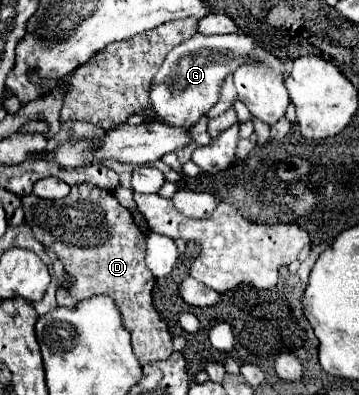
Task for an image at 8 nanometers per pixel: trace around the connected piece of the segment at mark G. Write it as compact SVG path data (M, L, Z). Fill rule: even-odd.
M193 35L185 43L177 45L173 51L169 51L165 63L157 71L153 83L151 83L151 109L157 113L159 121L165 121L169 125L193 125L203 117L217 101L219 91L225 79L237 71L245 61L249 61L249 55L253 49L261 47L261 43L251 35Z

